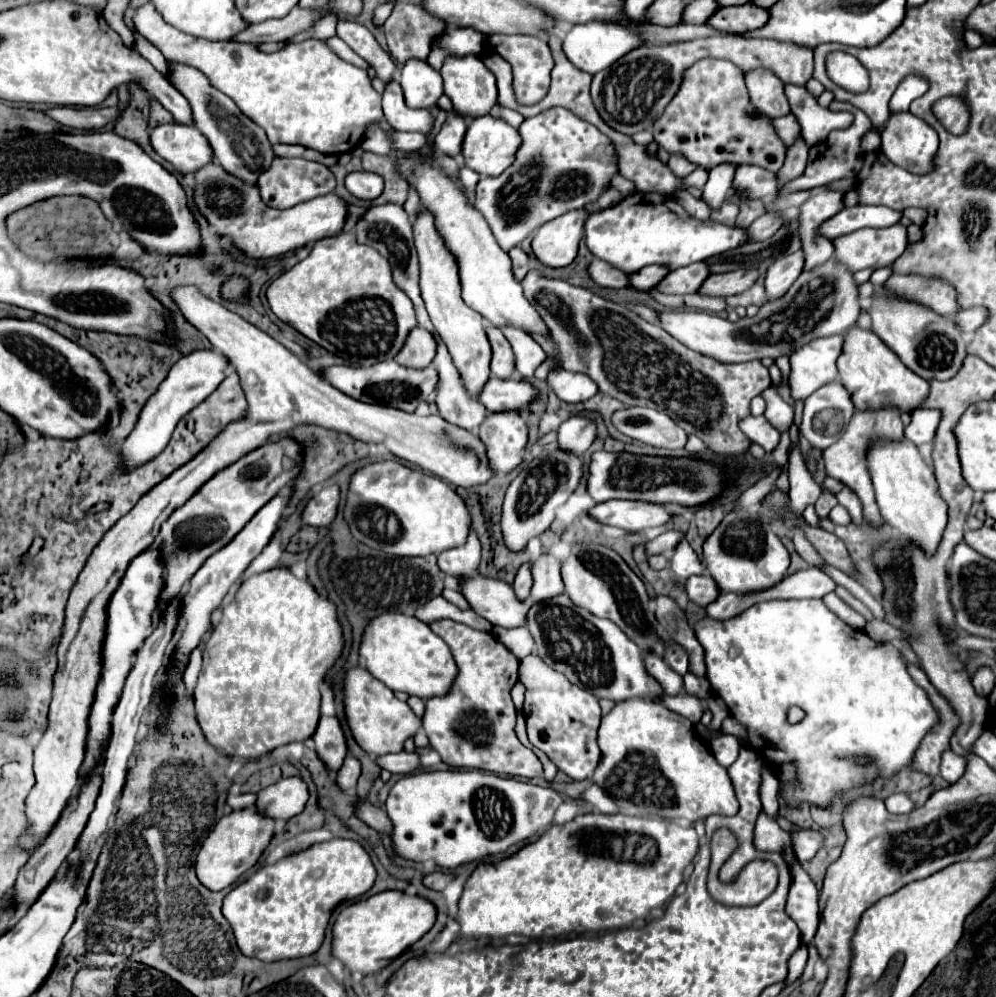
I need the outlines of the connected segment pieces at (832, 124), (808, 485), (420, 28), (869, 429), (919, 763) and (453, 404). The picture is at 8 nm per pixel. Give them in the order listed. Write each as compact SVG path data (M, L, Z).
M785 85L785 95L789 97L791 113L801 125L801 137L809 147L825 141L829 131L843 129L853 121L851 113L833 113L821 107L817 103L817 97L813 97L805 87Z
M799 443L793 447L793 451L789 455L787 471L789 471L791 511L795 511L795 517L799 519L799 517L803 517L803 511L805 511L807 505L815 505L815 501L819 499L819 495L823 493L823 489L809 475Z
M395 3L383 31L391 57L403 65L409 59L427 61L431 39L445 31L445 21L413 3Z
M885 405L879 409L865 409L865 411L855 411L843 437L833 443L831 447L827 447L823 451L823 461L825 461L825 469L829 477L835 477L837 481L841 481L843 485L847 485L849 489L853 489L861 503L863 503L863 515L867 521L871 521L873 525L881 525L881 515L875 503L875 495L873 495L873 485L865 467L865 451L867 451L867 441L871 443L873 439L901 439L903 437L903 423L901 423L901 411L895 409L895 405Z
M907 663L907 671L909 671L909 675L917 681L917 685L921 685L921 687L929 693L933 705L935 705L935 707L939 709L939 713L941 713L941 725L937 725L935 731L931 731L931 733L921 741L919 749L915 751L915 757L913 757L911 765L909 765L909 769L919 771L919 773L925 773L925 775L929 775L929 777L935 777L935 775L939 775L941 753L949 749L949 741L951 741L951 737L955 735L955 729L959 727L959 717L955 717L955 711L951 709L949 701L931 685L931 681L927 679L925 671L923 671L919 665Z
M437 337L437 355L433 359L433 367L439 371L439 387L437 387L437 407L441 417L451 423L459 425L467 431L477 431L477 427L485 419L485 407L471 395L467 395L459 371L455 369L451 355L445 343Z

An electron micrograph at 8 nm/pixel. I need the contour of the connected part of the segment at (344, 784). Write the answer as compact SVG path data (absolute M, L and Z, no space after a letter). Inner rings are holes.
M347 753L345 763L343 763L341 771L337 773L337 775L339 775L339 777L337 777L337 785L339 785L343 791L351 791L351 789L355 789L359 773L361 773L361 763L359 763L359 759L353 757L351 753Z

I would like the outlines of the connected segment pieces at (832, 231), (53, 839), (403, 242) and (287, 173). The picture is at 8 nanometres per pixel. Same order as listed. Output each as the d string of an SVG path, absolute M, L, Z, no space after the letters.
M855 205L855 207L845 207L839 211L835 217L827 219L821 225L821 233L827 239L847 235L851 231L863 229L863 227L873 227L873 229L883 229L899 223L903 213L889 209L889 207L871 207L871 205Z
M101 771L91 775L91 785L83 785L83 787L85 787L83 791L81 789L75 791L75 795L69 799L67 807L63 809L59 821L53 825L53 829L49 831L45 841L35 849L33 857L29 859L29 863L19 871L19 877L17 877L17 883L15 883L15 899L17 899L17 903L37 899L41 895L41 891L45 889L45 885L49 885L53 881L53 877L57 875L59 865L63 865L67 855L73 851L79 835L83 833L83 829L87 825L87 819L89 819L91 811L95 809L95 797L99 795L99 789L101 789Z
M387 203L387 205L371 205L369 209L365 209L363 217L357 221L355 233L357 233L357 241L359 243L365 243L365 245L375 247L383 257L389 259L389 263L393 267L393 281L413 301L415 311L417 311L419 325L425 327L427 331L435 333L435 329L433 329L433 325L429 321L425 303L423 303L421 293L419 293L419 261L417 261L417 251L415 251L415 245L413 245L411 221L409 221L409 215L405 213L405 209L401 205L393 205L393 203Z
M275 157L273 165L259 177L257 181L261 197L265 205L271 205L275 209L289 209L291 205L297 205L299 201L307 201L319 195L333 193L335 189L335 177L333 173L315 161L307 159L285 159L285 157Z

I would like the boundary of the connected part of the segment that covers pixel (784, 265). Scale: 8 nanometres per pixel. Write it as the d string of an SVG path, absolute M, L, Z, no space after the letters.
M797 251L797 253L791 253L779 261L775 261L769 269L767 269L767 275L765 275L765 289L767 289L767 297L773 301L773 299L779 299L785 295L785 291L793 285L793 281L801 275L803 271L803 251Z

